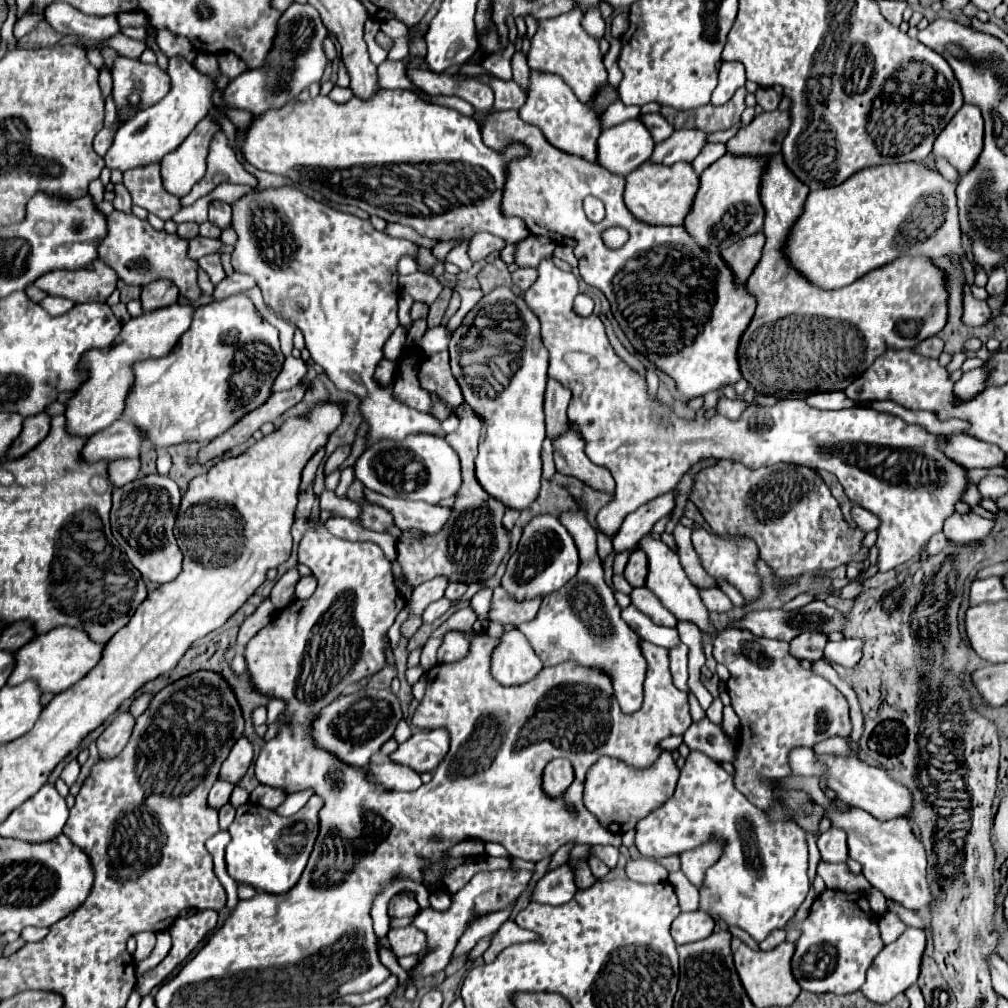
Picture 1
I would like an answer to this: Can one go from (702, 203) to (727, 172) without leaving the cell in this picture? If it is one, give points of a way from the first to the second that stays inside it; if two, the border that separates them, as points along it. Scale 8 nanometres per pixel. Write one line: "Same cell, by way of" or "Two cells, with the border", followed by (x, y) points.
Same cell, by way of (715, 187)

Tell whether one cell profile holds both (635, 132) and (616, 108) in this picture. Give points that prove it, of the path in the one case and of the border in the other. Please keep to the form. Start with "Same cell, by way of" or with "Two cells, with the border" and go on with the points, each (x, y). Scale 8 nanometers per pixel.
Two cells, with the border (602, 131), (606, 130), (607, 128), (616, 126), (617, 124), (626, 122), (627, 120), (638, 118)

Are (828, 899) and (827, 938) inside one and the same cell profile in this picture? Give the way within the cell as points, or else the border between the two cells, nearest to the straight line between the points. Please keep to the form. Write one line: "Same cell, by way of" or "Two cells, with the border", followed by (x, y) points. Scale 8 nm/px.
Same cell, by way of (831, 919)

